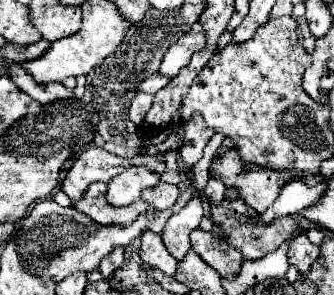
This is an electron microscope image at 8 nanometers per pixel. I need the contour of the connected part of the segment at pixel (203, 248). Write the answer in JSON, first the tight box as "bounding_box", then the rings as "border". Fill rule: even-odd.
{"bounding_box":[190,229,242,279],"border":[[[194,229],[190,241],[192,241],[192,249],[224,279],[232,279],[238,275],[242,265],[242,253],[232,245],[228,245],[224,237],[216,233],[206,233],[202,229]]]}

